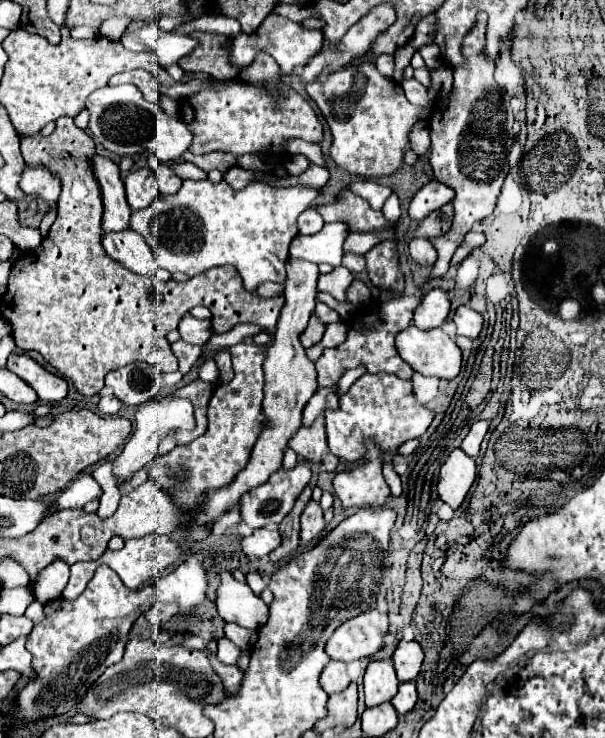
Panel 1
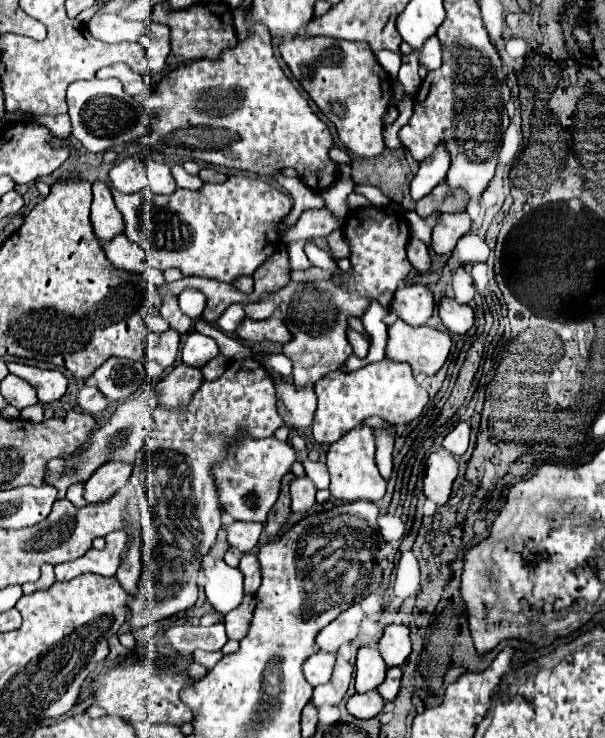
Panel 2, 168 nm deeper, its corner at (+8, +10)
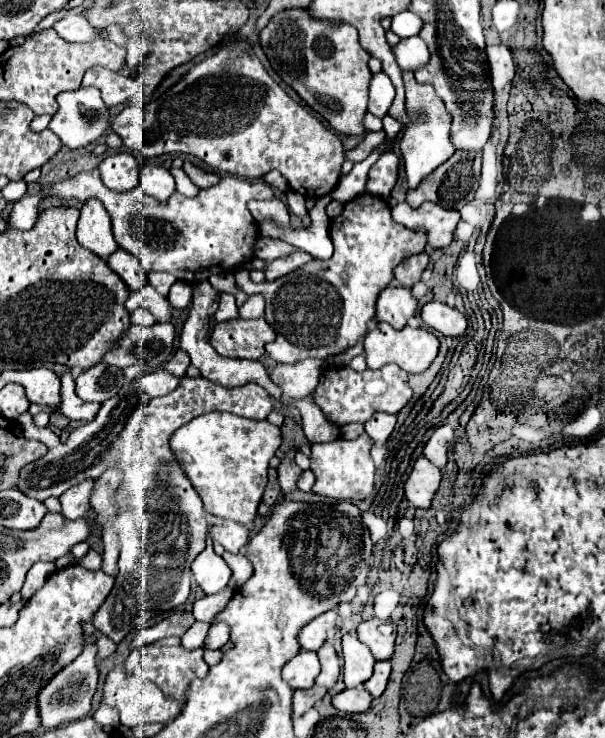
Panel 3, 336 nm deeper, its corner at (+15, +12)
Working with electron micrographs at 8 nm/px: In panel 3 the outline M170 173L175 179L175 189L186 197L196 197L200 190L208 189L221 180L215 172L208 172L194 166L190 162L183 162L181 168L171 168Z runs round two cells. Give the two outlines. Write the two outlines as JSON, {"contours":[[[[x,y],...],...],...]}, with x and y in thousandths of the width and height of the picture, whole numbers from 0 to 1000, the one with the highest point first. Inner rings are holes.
{"contours":[[[[302,220],[299,228],[332,257],[352,253],[365,244],[362,237],[355,236],[354,232],[344,233],[340,229],[336,230],[334,228],[324,226],[314,220]]],[[[284,226],[279,230],[289,243],[289,256],[294,262],[306,264],[307,267],[324,267],[324,264],[327,264],[332,256],[319,248],[301,228]]]]}

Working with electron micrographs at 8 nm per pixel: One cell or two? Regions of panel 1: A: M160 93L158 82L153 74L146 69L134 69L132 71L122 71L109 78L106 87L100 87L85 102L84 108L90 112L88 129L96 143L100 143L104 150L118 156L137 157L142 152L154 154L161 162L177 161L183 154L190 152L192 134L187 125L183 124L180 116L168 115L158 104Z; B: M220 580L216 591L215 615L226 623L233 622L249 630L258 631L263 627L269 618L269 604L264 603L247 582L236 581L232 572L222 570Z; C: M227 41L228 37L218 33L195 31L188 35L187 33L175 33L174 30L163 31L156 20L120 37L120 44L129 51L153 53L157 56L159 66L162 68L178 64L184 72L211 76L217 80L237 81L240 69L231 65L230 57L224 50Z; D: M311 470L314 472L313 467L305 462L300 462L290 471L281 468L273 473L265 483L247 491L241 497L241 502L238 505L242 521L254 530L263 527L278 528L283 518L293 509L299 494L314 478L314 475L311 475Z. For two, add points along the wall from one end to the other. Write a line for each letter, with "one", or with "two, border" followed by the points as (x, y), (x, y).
A: two, border (108, 84), (131, 83), (148, 100), (157, 103)
B: one
C: two, border (191, 36), (198, 41), (198, 44), (178, 64)
D: one

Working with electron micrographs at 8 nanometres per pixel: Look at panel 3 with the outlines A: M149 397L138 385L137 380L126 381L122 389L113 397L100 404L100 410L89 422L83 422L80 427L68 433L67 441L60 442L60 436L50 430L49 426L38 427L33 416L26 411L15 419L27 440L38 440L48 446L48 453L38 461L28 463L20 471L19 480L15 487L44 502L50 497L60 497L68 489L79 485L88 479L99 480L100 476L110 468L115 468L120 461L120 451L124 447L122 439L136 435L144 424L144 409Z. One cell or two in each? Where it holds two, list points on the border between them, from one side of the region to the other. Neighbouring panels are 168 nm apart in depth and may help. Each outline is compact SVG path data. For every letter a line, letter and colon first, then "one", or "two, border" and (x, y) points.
A: one

